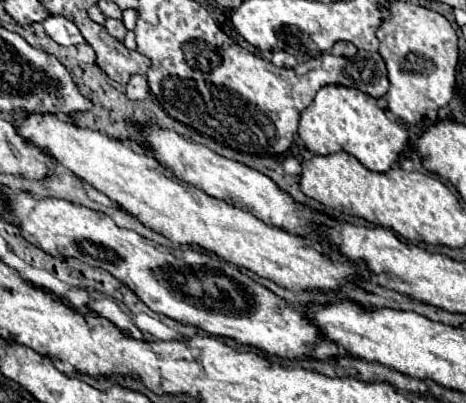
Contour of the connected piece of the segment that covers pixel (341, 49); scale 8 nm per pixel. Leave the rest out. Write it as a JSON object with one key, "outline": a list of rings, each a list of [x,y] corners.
{"outline":[[[339,41],[333,45],[331,49],[333,55],[343,55],[343,57],[353,57],[357,53],[357,47],[353,43],[347,43],[347,41]]]}

